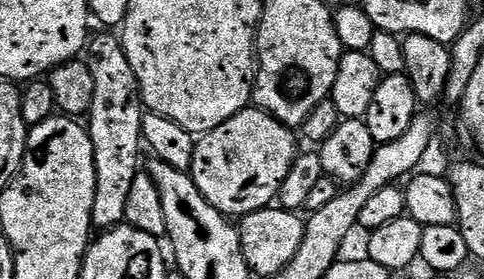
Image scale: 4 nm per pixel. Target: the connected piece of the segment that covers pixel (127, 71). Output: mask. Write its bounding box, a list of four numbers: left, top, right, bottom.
[84,32,144,232]

